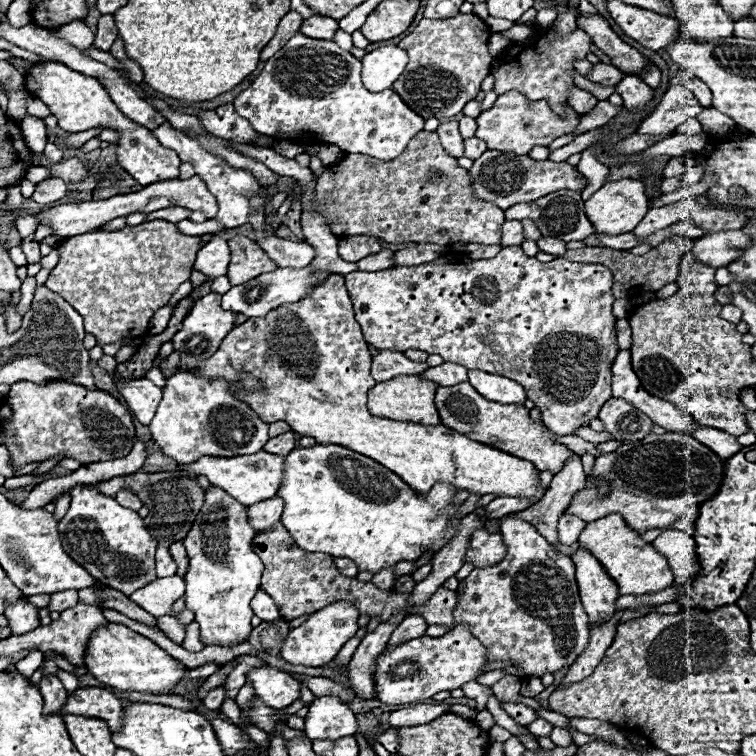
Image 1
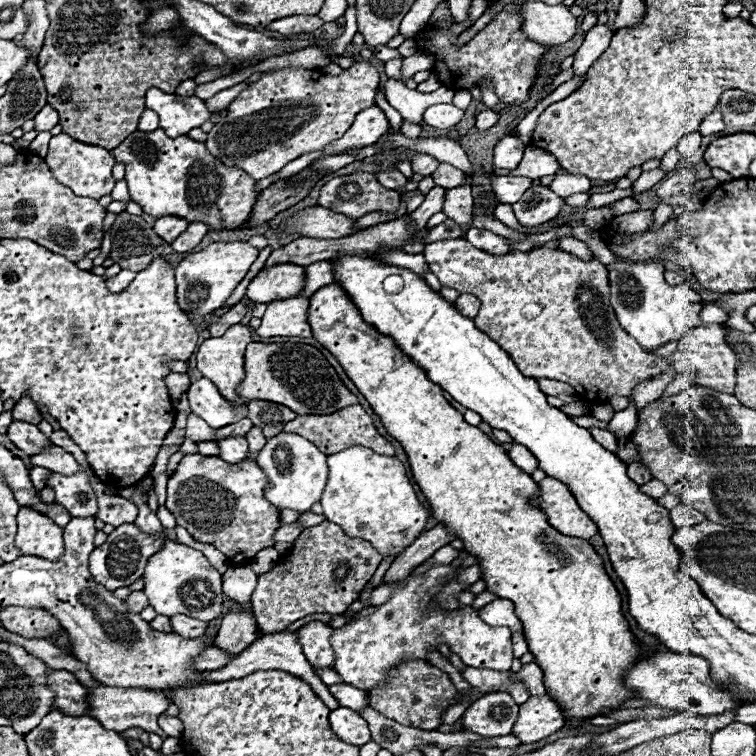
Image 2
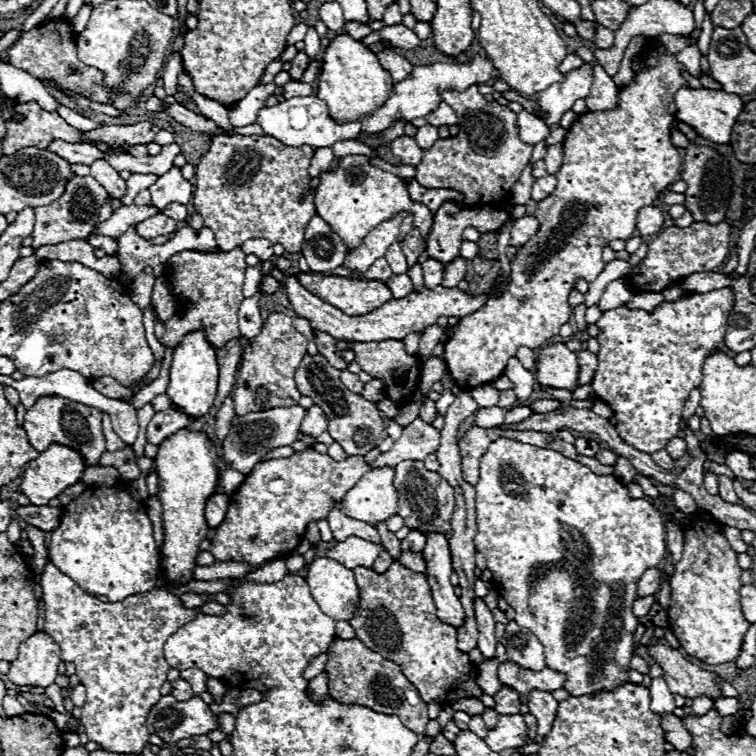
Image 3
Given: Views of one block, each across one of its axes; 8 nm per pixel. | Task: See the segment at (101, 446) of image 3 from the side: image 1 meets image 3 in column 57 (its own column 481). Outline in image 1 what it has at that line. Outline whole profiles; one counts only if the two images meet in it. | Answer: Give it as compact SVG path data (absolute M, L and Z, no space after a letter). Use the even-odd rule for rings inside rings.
M460 382L456 386L438 386L434 402L444 426L454 428L460 434L466 434L476 442L498 448L516 458L528 460L540 472L550 470L552 474L556 474L572 456L572 452L564 444L552 440L552 432L542 422L536 424L530 420L528 410L524 406L504 406L498 402L488 402L486 398L480 398L480 394L476 394L476 390L468 386L468 382Z

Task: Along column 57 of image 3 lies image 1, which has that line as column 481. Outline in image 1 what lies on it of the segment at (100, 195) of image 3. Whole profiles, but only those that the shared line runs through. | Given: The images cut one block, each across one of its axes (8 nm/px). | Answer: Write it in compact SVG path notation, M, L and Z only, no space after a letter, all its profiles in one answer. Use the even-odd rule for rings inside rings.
M422 130L394 160L384 162L366 154L346 154L338 164L332 164L316 182L316 210L328 218L328 224L336 236L366 234L392 244L432 242L446 246L454 242L478 242L500 246L500 228L506 220L504 210L474 198L468 182L472 182L468 170L460 168L456 158L444 152L438 134Z

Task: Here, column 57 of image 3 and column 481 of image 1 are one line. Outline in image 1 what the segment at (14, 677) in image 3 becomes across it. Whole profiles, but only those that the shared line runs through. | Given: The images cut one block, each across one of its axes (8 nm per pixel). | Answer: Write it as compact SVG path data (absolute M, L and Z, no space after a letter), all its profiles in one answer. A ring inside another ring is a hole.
M458 624L448 634L432 638L422 636L404 642L396 648L386 648L378 658L378 670L374 674L376 698L386 704L410 704L424 698L432 698L442 690L456 690L466 682L478 680L488 664L488 648L472 636L466 624Z

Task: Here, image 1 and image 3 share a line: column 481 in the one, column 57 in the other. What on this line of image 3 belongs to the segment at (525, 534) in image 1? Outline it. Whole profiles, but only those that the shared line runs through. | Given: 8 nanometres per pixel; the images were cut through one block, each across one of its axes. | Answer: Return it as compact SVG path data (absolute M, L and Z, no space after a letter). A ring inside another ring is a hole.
M52 562L46 564L42 572L42 598L46 602L46 624L44 630L60 644L62 660L76 664L76 674L80 682L86 686L86 704L82 706L80 722L86 728L86 736L90 742L104 746L108 752L132 754L142 752L144 744L148 744L148 728L146 716L150 708L160 700L160 688L166 682L166 674L170 670L164 660L164 642L170 634L174 634L180 626L190 622L200 608L184 608L180 598L170 594L166 588L152 590L144 594L134 594L124 598L122 602L100 602L98 598L86 594L74 580L62 574Z

